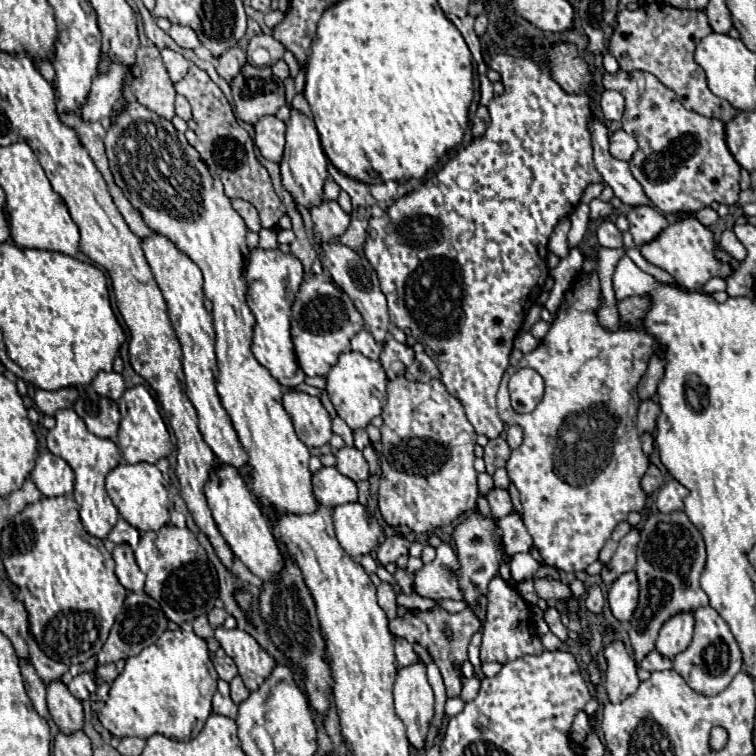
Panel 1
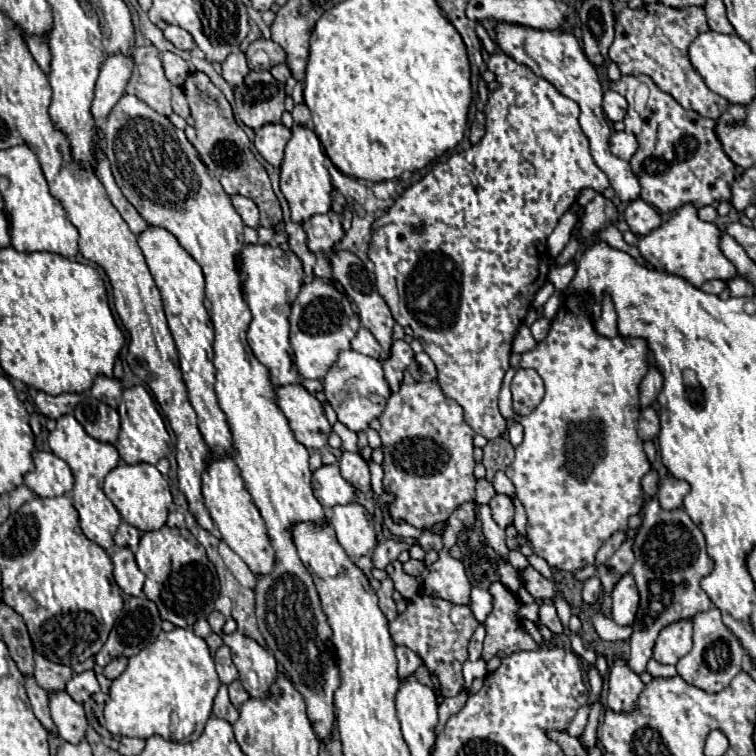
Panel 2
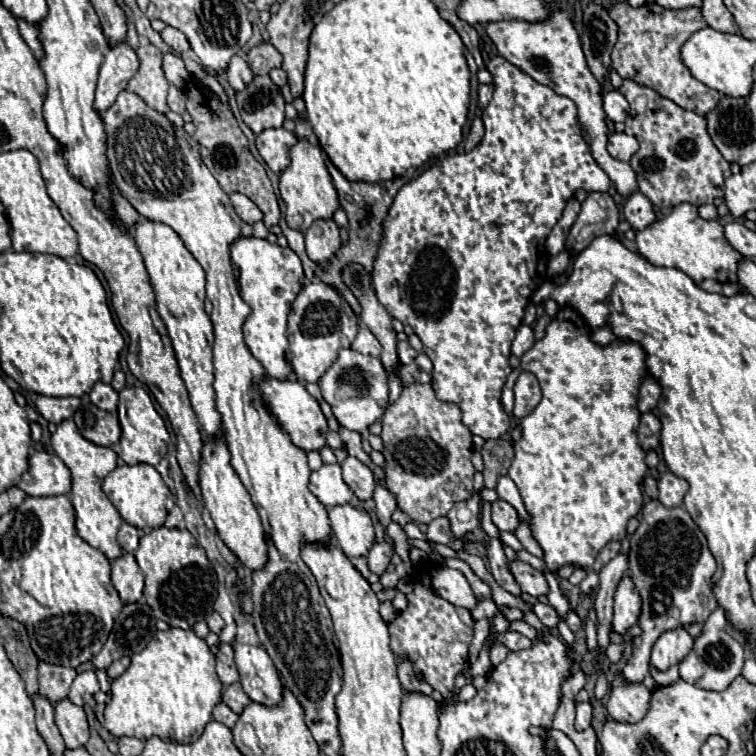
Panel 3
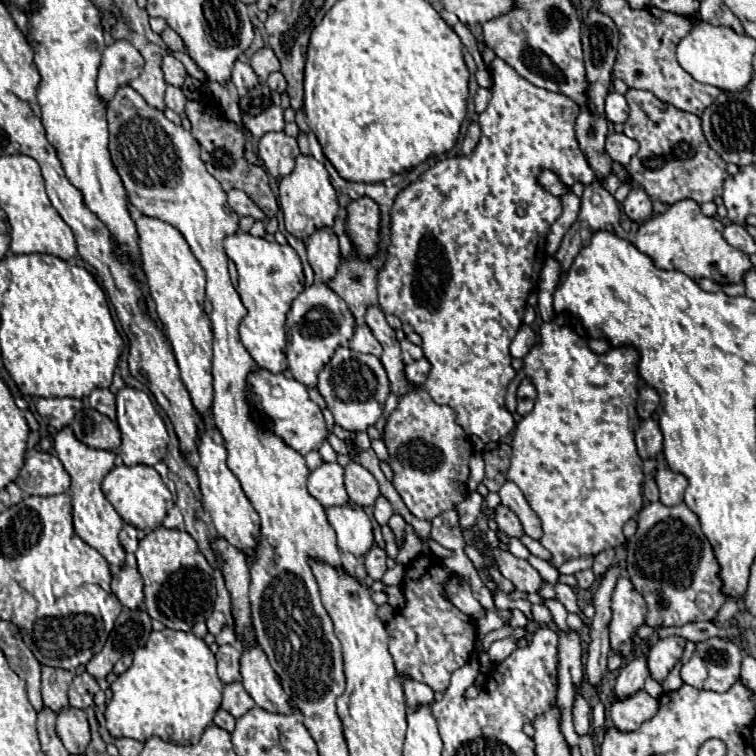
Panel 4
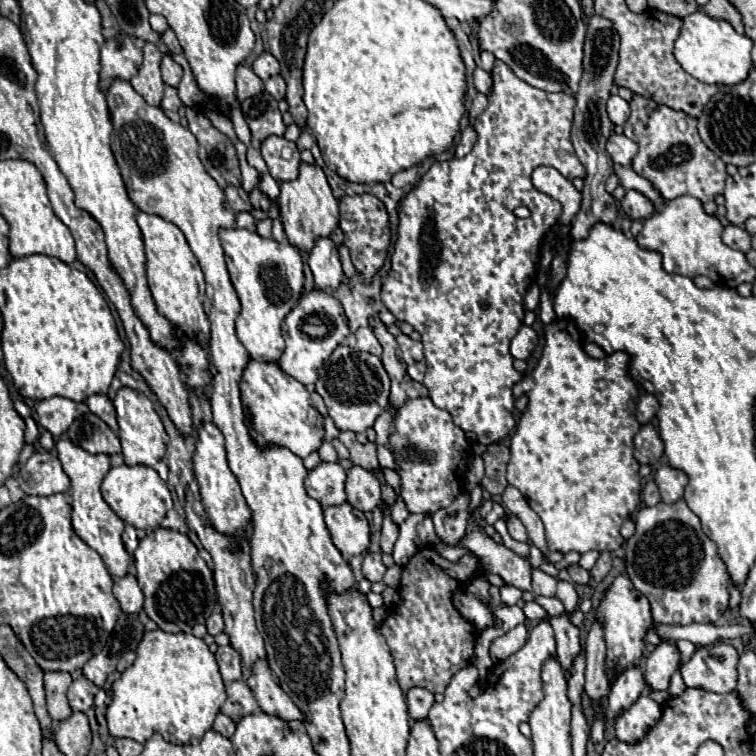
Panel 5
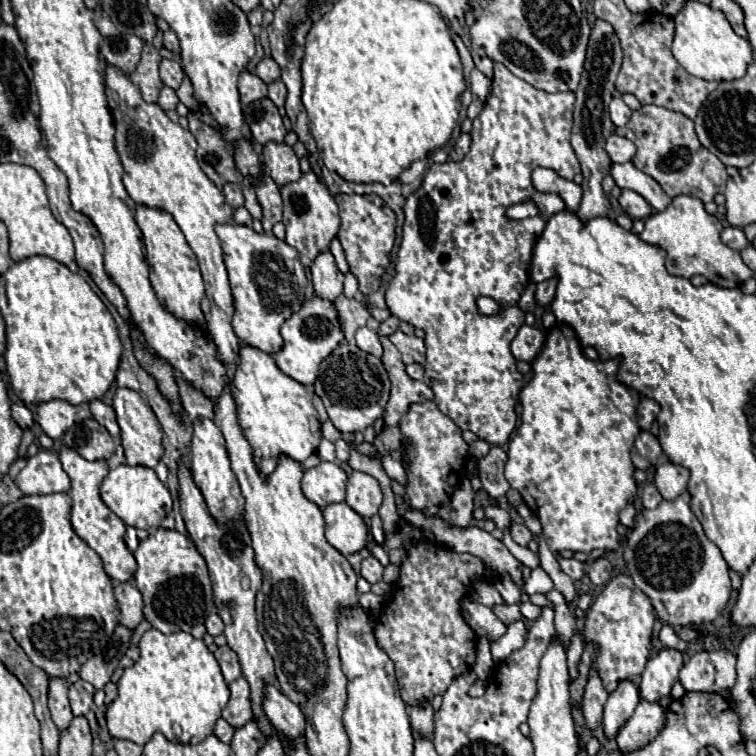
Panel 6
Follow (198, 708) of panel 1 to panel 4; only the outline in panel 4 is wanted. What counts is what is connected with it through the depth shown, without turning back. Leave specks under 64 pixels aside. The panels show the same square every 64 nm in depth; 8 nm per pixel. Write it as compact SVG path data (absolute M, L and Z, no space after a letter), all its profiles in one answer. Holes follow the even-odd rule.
M162 630L152 632L146 646L138 648L134 652L132 666L120 674L112 684L112 700L106 706L106 728L114 738L134 738L140 742L146 742L150 736L160 736L164 742L174 744L196 744L206 730L206 726L212 722L214 712L220 708L222 700L222 680L216 674L216 658L210 652L210 648L194 636L192 632L182 630Z

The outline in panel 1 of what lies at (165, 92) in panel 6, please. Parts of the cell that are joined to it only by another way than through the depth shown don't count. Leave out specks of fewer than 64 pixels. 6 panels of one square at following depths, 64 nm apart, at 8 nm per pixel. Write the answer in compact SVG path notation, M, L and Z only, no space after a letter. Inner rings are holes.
M178 96L178 98L176 98L176 116L180 116L180 118L186 120L186 122L192 118L190 104L188 104L188 100L186 100L184 96Z

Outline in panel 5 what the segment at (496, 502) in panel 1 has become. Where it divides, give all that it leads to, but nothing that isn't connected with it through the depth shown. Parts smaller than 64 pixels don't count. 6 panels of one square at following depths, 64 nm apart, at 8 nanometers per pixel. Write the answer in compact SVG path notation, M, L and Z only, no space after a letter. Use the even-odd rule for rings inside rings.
M504 514L504 520L506 520L506 526L508 526L508 534L510 534L514 540L528 542L528 536L526 536L526 532L524 532L524 524L522 524L516 516Z

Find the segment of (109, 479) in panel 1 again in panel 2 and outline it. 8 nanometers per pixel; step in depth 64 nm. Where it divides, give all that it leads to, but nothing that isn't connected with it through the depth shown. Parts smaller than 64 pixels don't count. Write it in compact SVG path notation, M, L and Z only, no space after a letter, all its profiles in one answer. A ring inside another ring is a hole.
M142 462L142 464L132 464L132 466L130 464L116 466L104 480L104 494L112 500L112 504L118 508L122 518L134 528L140 528L142 532L158 530L166 524L170 490L166 486L164 476L152 464Z

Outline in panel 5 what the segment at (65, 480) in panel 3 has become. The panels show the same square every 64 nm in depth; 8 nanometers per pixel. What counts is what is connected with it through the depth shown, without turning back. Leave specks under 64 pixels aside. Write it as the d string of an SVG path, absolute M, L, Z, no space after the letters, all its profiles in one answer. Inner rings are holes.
M48 450L34 452L28 458L18 472L18 484L26 494L34 496L50 496L70 488L70 480L62 470L58 456Z

